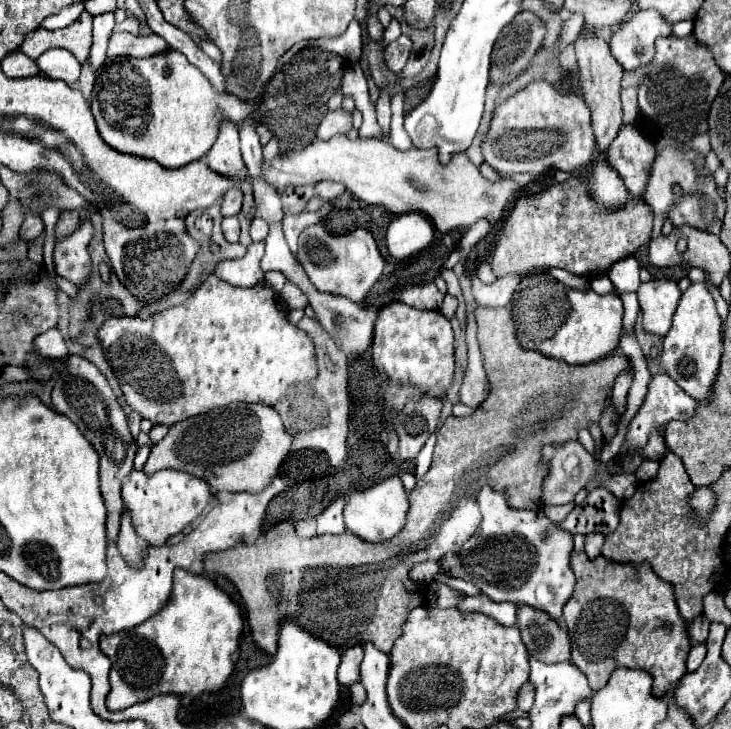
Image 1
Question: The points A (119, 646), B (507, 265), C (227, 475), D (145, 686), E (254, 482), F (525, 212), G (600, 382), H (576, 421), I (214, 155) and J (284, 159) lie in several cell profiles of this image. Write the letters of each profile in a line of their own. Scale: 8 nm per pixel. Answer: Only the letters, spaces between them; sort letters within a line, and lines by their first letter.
A D
B F
C E
G H
I
J

